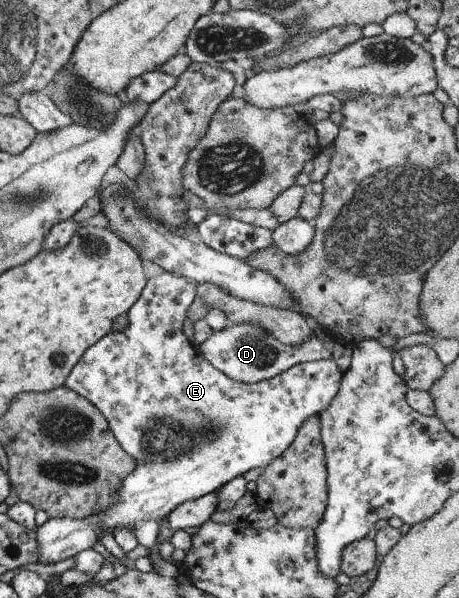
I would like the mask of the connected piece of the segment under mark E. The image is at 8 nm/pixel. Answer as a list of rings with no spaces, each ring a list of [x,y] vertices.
[[[162,272],[159,275],[149,278],[146,281],[145,287],[141,290],[139,299],[126,311],[127,325],[125,325],[121,331],[110,331],[106,333],[97,343],[91,344],[89,349],[79,357],[77,363],[75,363],[73,369],[71,369],[69,375],[65,378],[65,387],[68,387],[73,393],[77,393],[77,395],[87,399],[89,403],[92,403],[101,412],[101,415],[106,419],[109,429],[121,449],[135,461],[135,469],[121,481],[121,485],[119,485],[119,489],[117,489],[117,501],[115,501],[111,507],[101,509],[101,511],[91,513],[91,515],[81,519],[48,518],[42,525],[37,526],[34,529],[35,543],[37,543],[37,561],[35,561],[35,563],[49,565],[73,557],[77,555],[77,553],[93,547],[95,543],[99,542],[101,535],[103,535],[105,531],[107,531],[107,533],[113,533],[115,529],[123,527],[123,529],[131,531],[131,533],[135,535],[137,543],[143,545],[149,552],[146,559],[150,562],[154,572],[157,573],[157,575],[161,575],[161,577],[174,579],[178,574],[176,565],[174,565],[174,562],[171,560],[167,561],[162,559],[157,548],[156,537],[159,532],[161,519],[172,509],[175,509],[177,505],[183,503],[183,501],[197,499],[197,497],[211,493],[211,491],[219,489],[230,479],[243,475],[245,471],[249,471],[249,469],[255,467],[265,467],[268,463],[271,463],[273,459],[279,457],[279,455],[289,447],[289,444],[293,441],[297,433],[297,429],[301,427],[301,423],[303,423],[307,417],[318,415],[323,409],[327,409],[329,403],[331,403],[331,399],[335,397],[343,372],[337,370],[337,363],[335,363],[333,358],[294,365],[278,373],[275,377],[259,381],[259,383],[246,384],[225,377],[223,373],[217,371],[217,369],[202,356],[197,347],[189,343],[183,333],[185,329],[183,321],[187,315],[187,307],[191,305],[191,301],[193,301],[195,295],[194,284],[185,281],[183,277],[177,276],[175,273]]]

